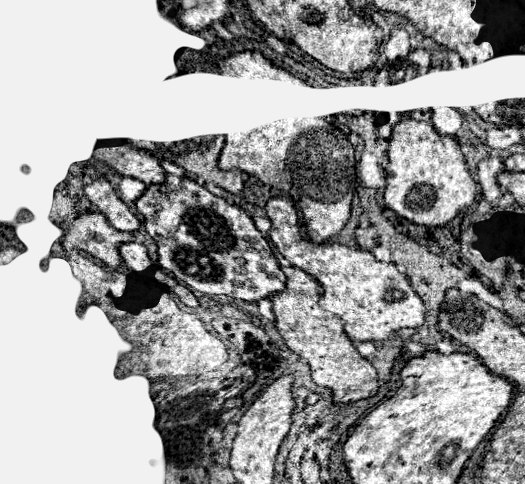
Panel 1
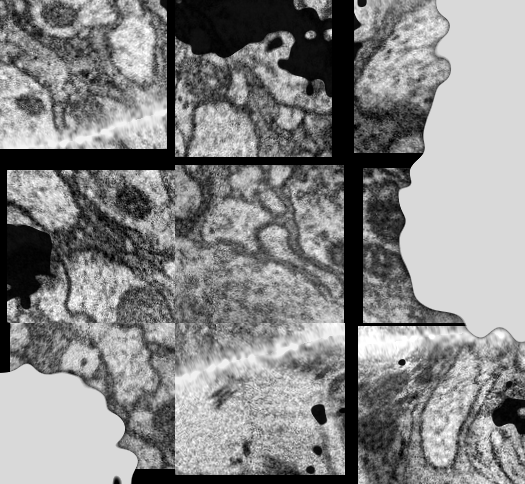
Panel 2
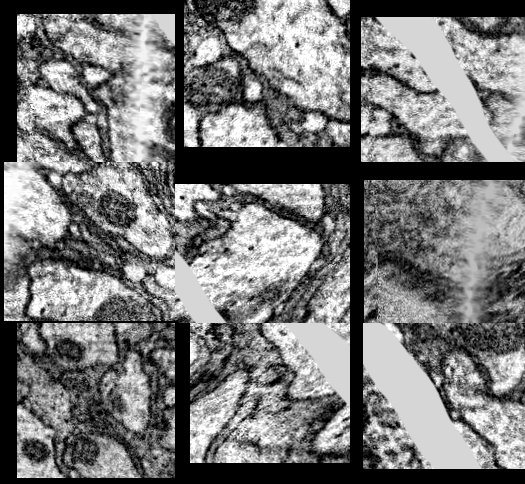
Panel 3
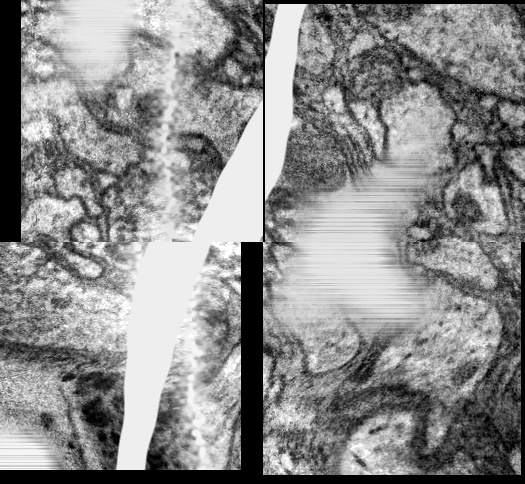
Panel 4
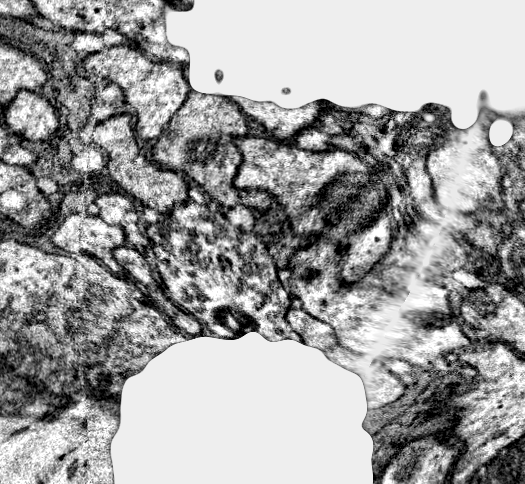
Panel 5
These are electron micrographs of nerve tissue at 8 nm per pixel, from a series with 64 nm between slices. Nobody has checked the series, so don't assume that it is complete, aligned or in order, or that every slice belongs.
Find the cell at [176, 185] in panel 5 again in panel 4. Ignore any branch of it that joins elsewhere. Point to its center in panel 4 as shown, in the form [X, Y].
[83, 136]

